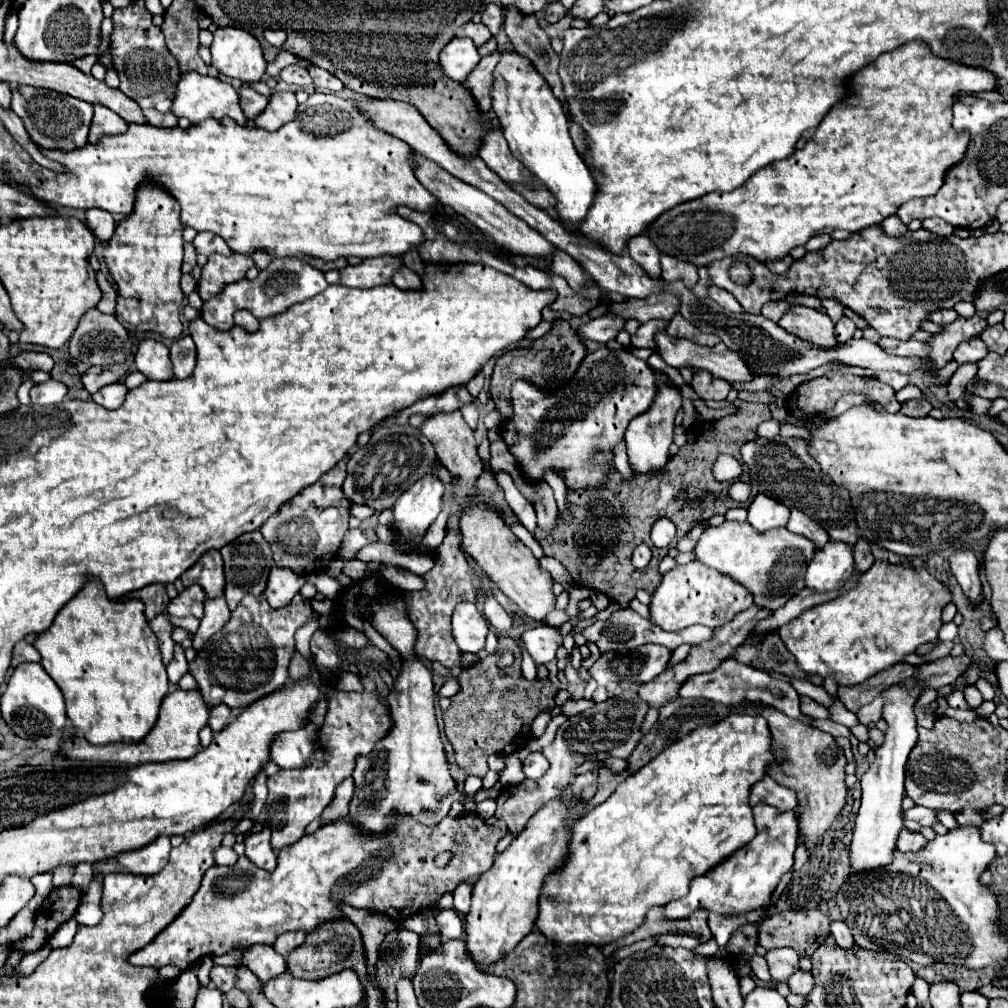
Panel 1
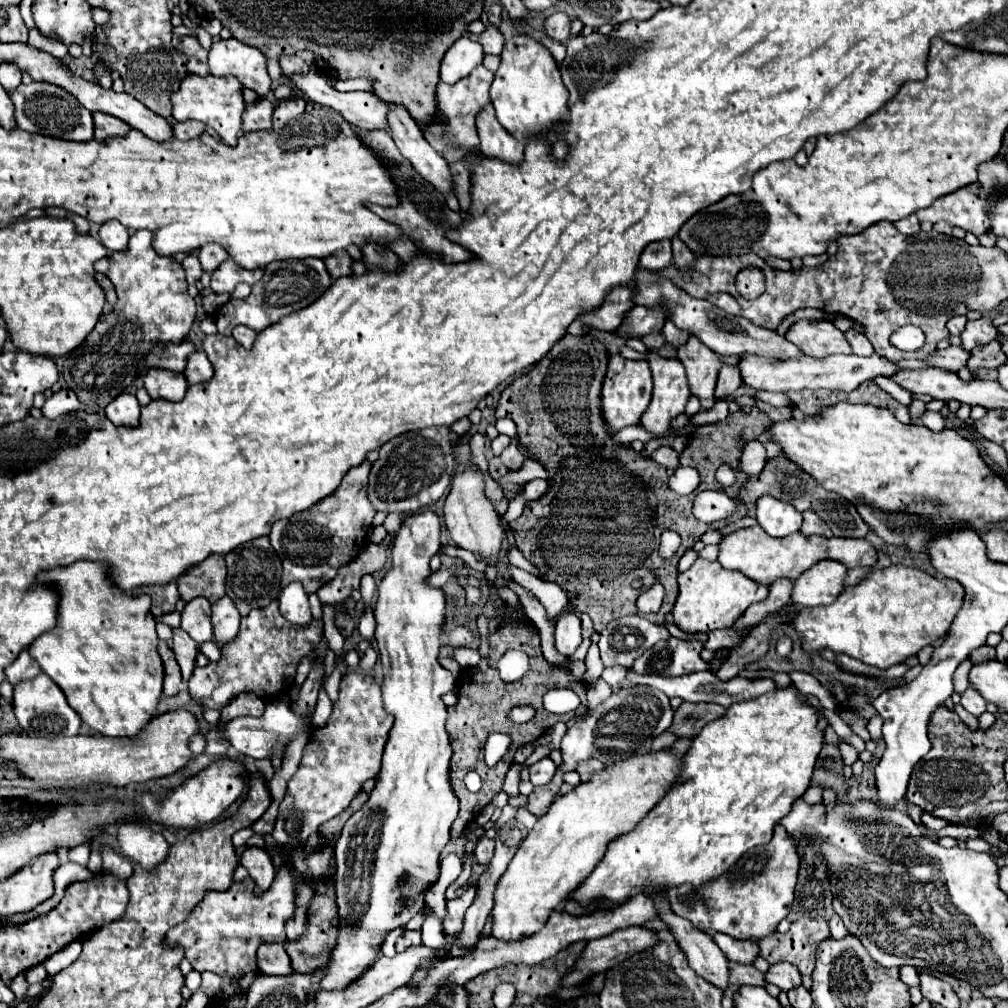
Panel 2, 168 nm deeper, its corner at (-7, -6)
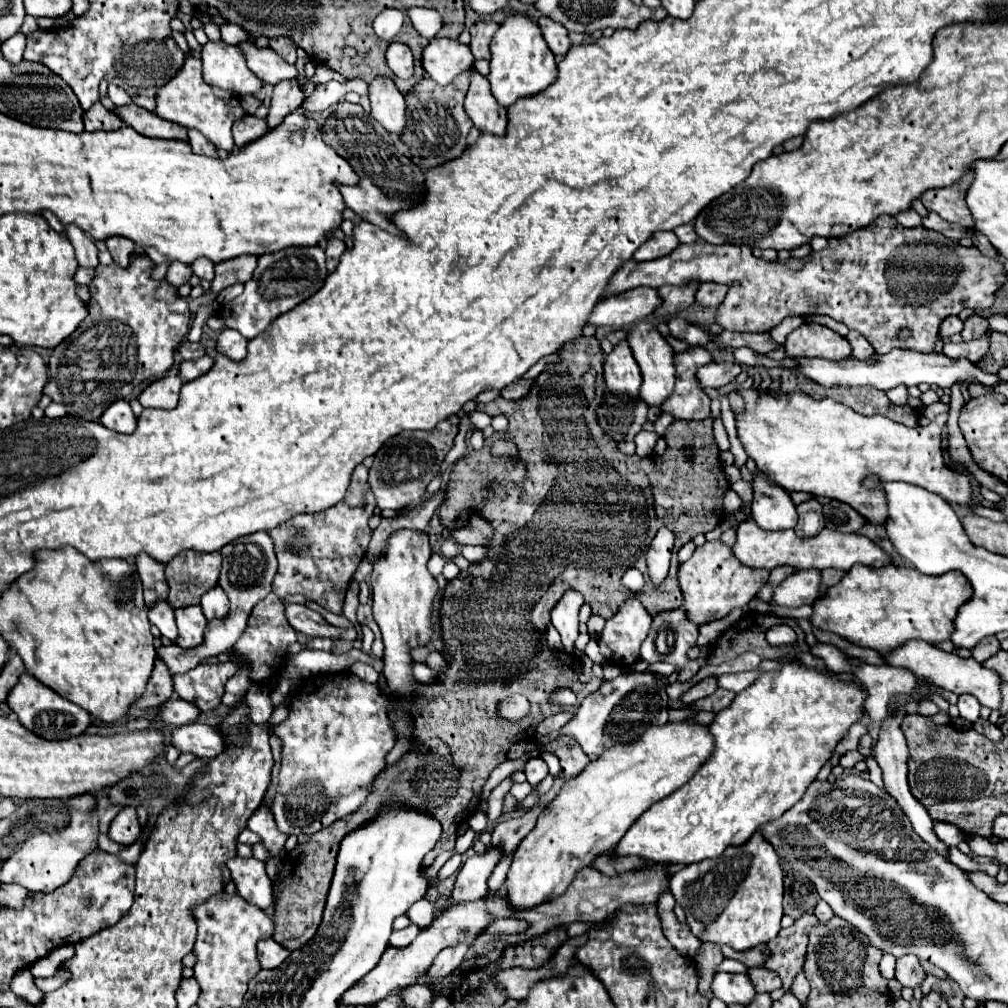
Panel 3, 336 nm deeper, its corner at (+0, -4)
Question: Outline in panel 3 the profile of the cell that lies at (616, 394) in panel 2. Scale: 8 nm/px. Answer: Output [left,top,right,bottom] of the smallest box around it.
[605,343,641,399]

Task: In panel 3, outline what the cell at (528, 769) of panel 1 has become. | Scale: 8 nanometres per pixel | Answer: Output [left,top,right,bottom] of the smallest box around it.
[525,757,549,785]

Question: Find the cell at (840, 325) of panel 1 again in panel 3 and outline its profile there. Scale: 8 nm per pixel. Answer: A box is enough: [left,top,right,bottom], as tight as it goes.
[847,331,875,359]

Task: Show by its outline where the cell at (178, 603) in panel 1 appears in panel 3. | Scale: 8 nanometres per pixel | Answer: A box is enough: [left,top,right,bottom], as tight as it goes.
[175,605,207,649]

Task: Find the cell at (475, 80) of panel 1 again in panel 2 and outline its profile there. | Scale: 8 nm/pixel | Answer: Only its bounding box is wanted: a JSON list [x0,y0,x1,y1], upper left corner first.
[424,65,494,165]

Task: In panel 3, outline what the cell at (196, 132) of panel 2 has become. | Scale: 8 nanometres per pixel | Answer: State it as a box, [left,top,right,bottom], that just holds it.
[187,129,217,157]

